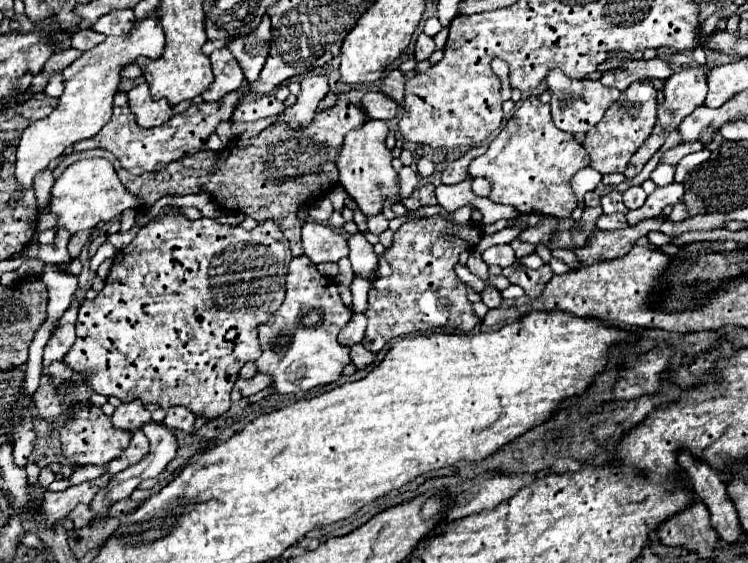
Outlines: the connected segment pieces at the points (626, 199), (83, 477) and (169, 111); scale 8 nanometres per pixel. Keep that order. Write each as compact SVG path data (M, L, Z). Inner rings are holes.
M631 186L629 190L623 192L623 204L629 208L629 210L637 210L643 206L647 194L643 192L641 186Z
M88 465L84 467L77 467L76 471L67 478L71 485L78 485L84 481L94 480L100 478L107 470L105 467Z
M141 82L133 90L127 92L129 106L137 116L137 124L143 128L153 128L167 124L173 118L173 106L165 100L153 100L149 94L149 84Z

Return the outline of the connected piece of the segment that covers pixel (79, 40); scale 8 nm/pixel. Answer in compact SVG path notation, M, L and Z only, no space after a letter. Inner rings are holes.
M87 28L87 30L79 30L79 32L75 32L75 34L71 36L71 46L73 46L75 50L85 52L85 50L95 48L95 46L97 46L99 42L103 42L103 40L105 40L103 34Z

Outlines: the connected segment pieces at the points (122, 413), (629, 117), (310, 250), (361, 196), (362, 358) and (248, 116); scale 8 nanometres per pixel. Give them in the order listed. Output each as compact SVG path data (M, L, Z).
M131 400L131 402L123 402L121 406L117 406L111 420L115 428L135 432L145 422L151 420L151 412L141 404L141 400Z
M651 80L633 82L627 90L621 92L619 100L605 112L605 116L587 132L587 140L583 142L591 162L589 166L601 174L625 172L629 158L635 150L645 142L651 134L657 120L657 90Z
M305 222L301 240L303 240L305 256L309 256L315 264L339 262L343 256L349 254L347 240L339 232L335 232L331 226Z
M367 120L361 128L351 130L345 136L345 144L341 154L337 156L339 166L339 182L347 190L347 194L357 202L359 210L369 216L383 210L383 200L387 196L393 198L399 190L397 172L391 168L391 152L385 146L385 138L389 134L389 128L383 120Z
M361 344L351 346L350 358L353 360L355 368L363 368L363 366L375 362L375 354L369 352L369 350L365 350Z
M259 96L255 100L245 100L237 106L235 114L233 114L233 122L237 120L245 120L245 122L253 122L259 118L267 118L267 116L277 116L285 110L285 102L277 100L275 96Z

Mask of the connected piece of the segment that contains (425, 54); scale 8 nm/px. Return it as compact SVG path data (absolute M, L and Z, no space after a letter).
M419 34L417 44L415 44L415 60L427 60L435 52L435 42L427 34Z

